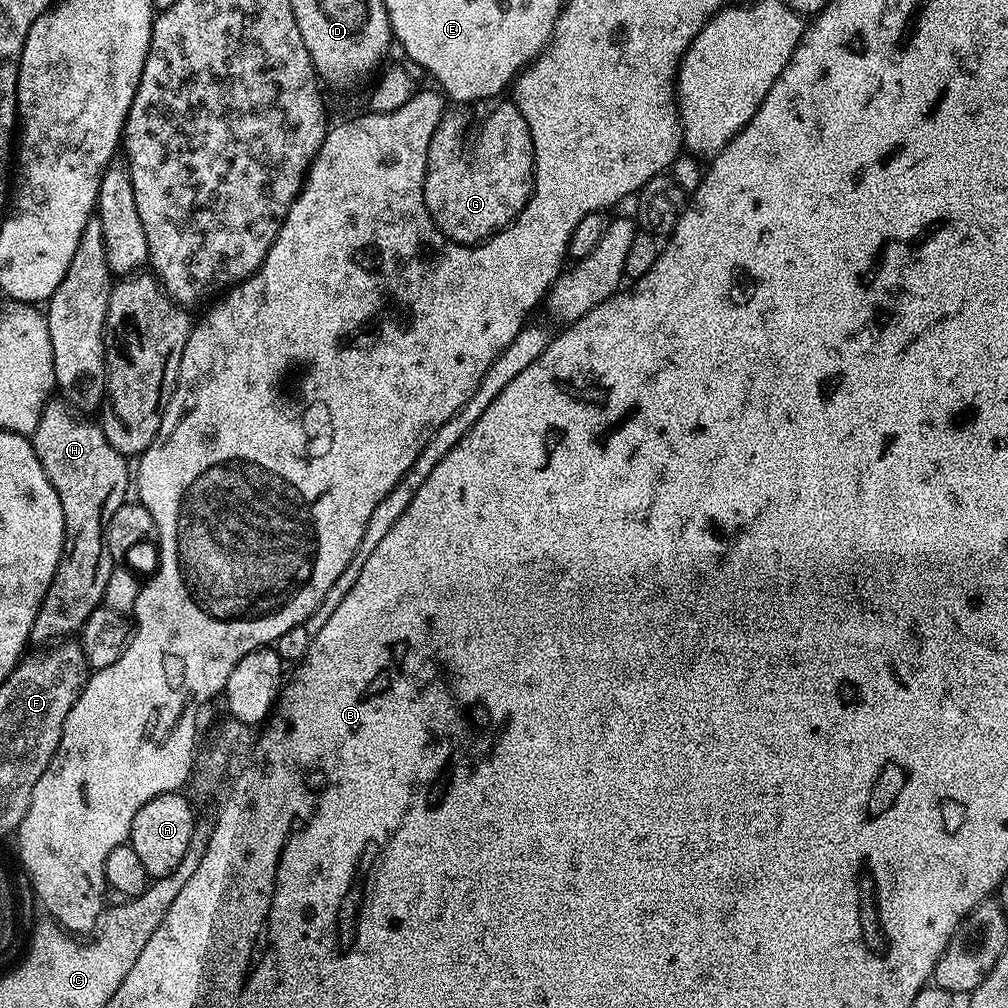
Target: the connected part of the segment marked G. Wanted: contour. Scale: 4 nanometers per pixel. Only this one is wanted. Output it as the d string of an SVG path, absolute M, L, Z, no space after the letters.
M500 104L480 124L477 132L468 132L468 124L460 116L445 114L436 123L430 138L430 150L426 154L426 178L424 179L424 201L430 218L440 233L455 244L479 244L501 232L515 220L516 215L532 197L532 181L536 170L536 155L532 149L530 130L526 118L515 104Z

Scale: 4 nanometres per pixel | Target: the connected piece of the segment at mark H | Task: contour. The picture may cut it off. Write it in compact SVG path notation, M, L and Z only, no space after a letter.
M63 398L49 399L44 405L44 412L36 421L36 429L31 432L30 439L34 454L38 454L38 462L42 462L42 470L46 478L54 486L58 494L58 502L62 502L62 518L64 519L64 553L56 567L54 578L46 590L40 603L38 614L34 618L31 643L47 645L49 642L60 642L72 638L83 628L86 618L94 614L96 608L104 603L106 584L114 569L114 561L106 546L104 528L110 526L110 518L114 518L114 510L124 503L127 480L130 477L129 461L110 442L106 442L106 434L99 423L96 424L87 415L73 409Z

